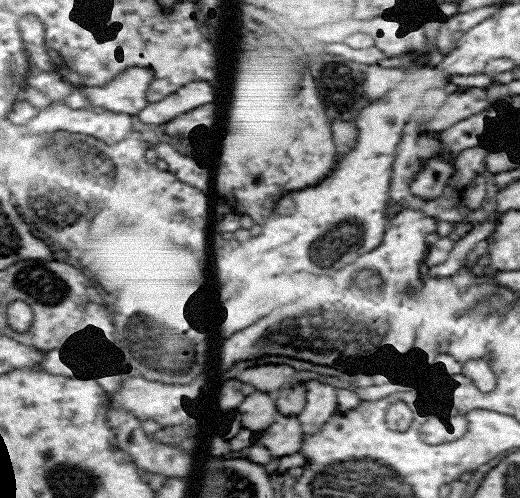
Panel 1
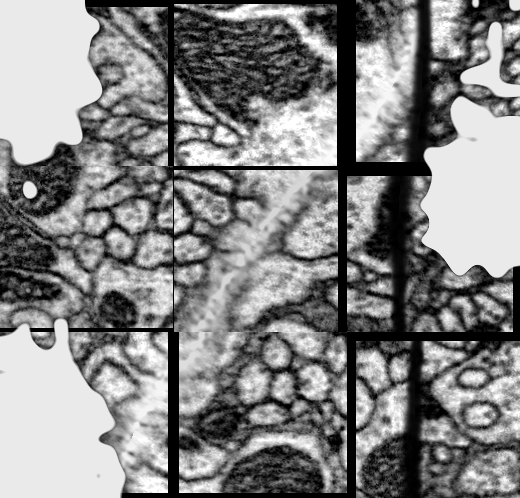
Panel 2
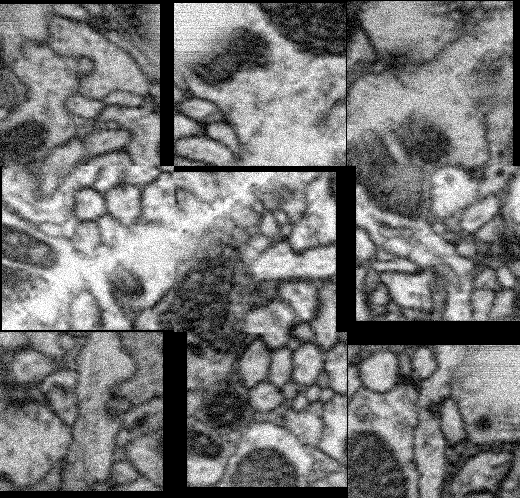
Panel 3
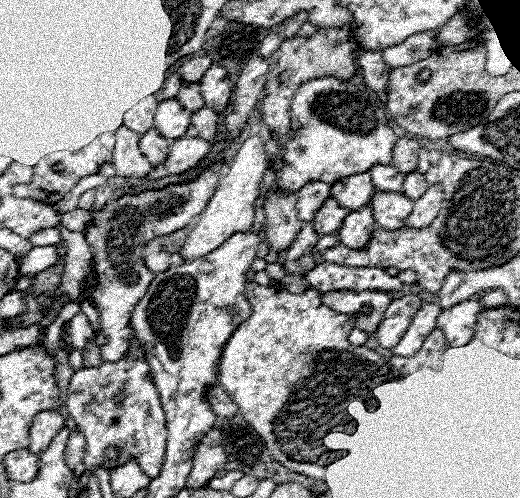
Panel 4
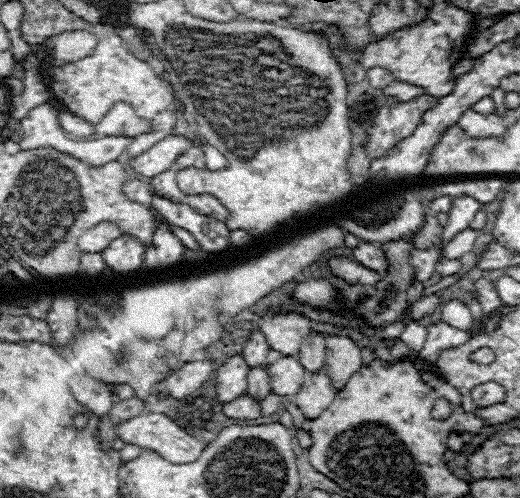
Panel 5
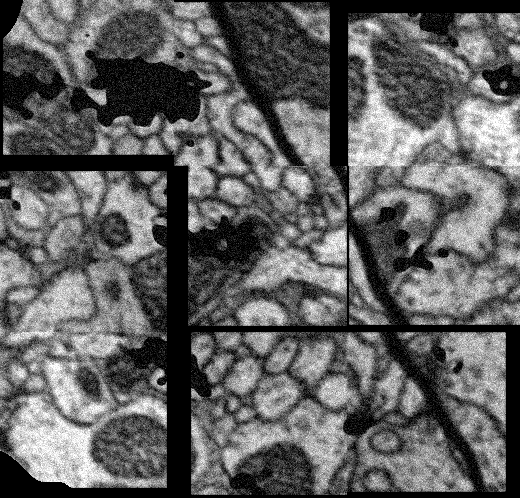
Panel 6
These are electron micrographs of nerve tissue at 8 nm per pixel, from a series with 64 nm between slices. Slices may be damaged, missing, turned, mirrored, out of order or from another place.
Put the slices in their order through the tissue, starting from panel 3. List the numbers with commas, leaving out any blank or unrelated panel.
3, 6, 2, 5, 4, 1

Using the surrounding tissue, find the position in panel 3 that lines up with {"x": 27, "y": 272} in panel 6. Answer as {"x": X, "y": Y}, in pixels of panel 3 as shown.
{"x": 58, "y": 362}

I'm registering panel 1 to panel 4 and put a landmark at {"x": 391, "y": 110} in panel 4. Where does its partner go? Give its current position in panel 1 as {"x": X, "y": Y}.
{"x": 107, "y": 315}

